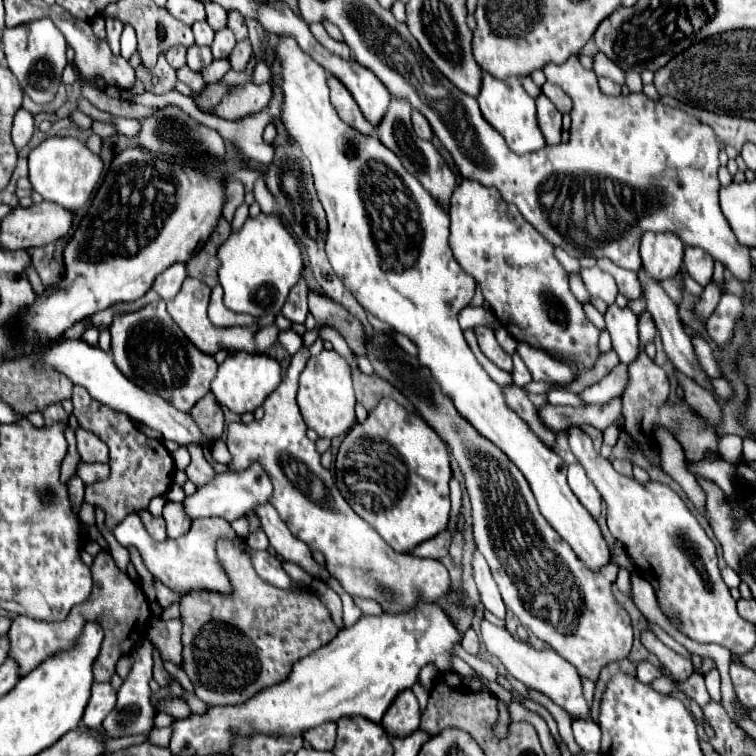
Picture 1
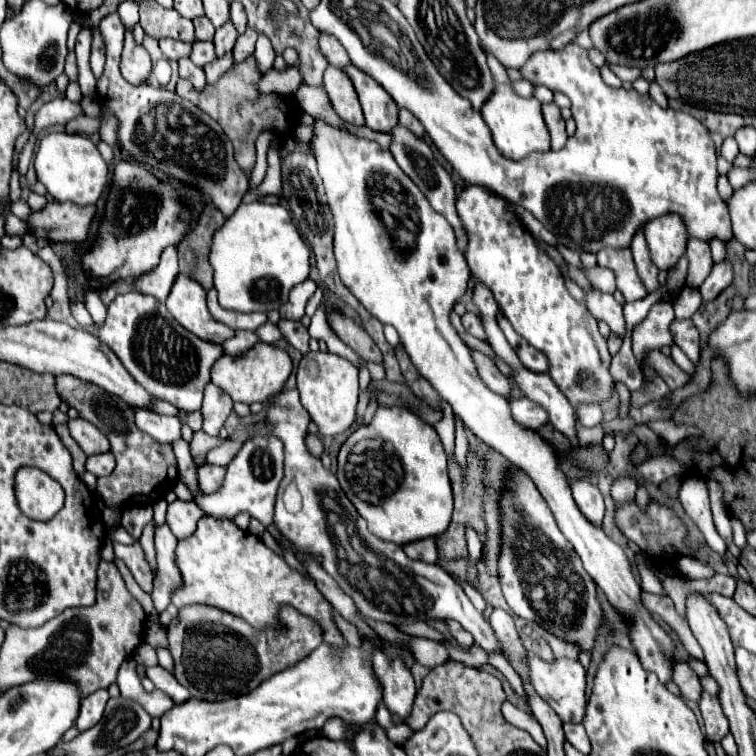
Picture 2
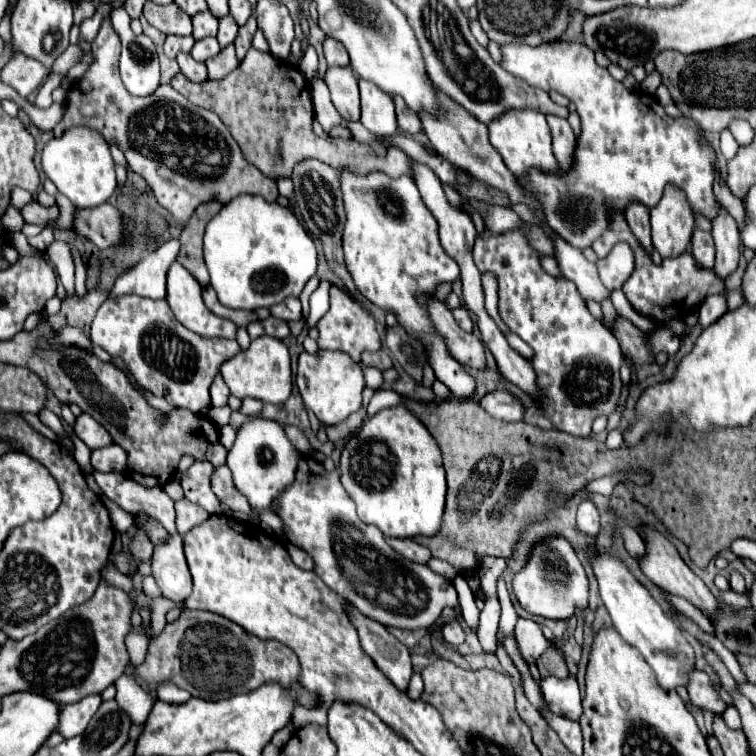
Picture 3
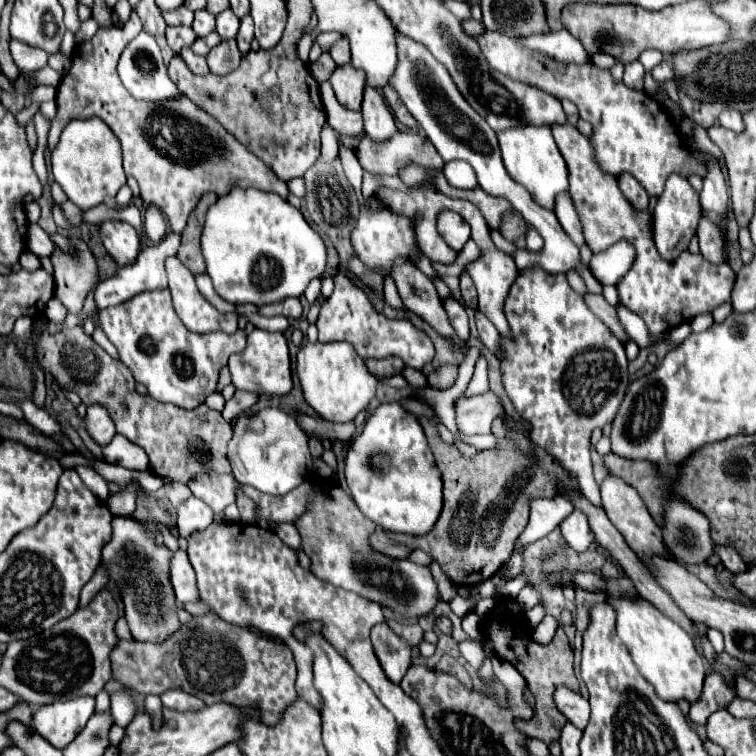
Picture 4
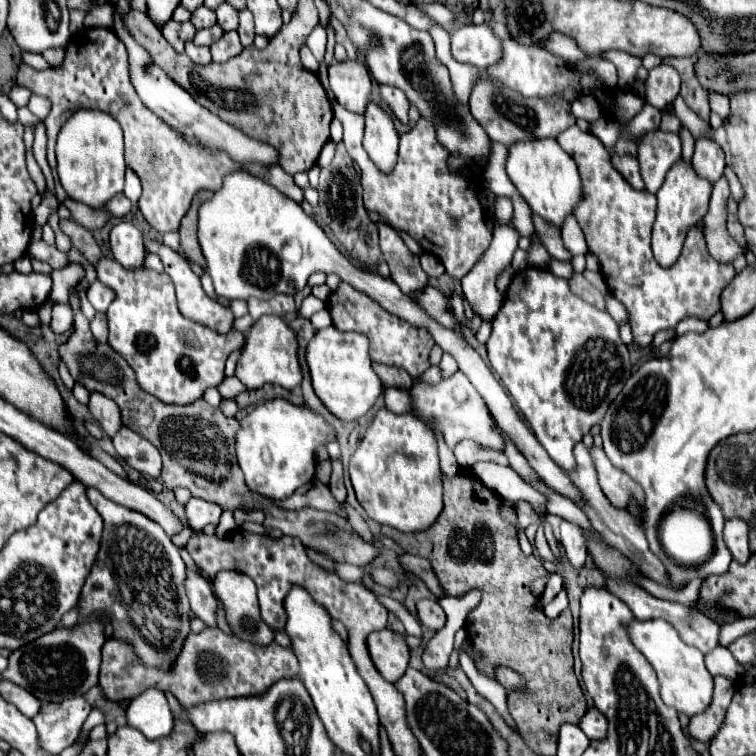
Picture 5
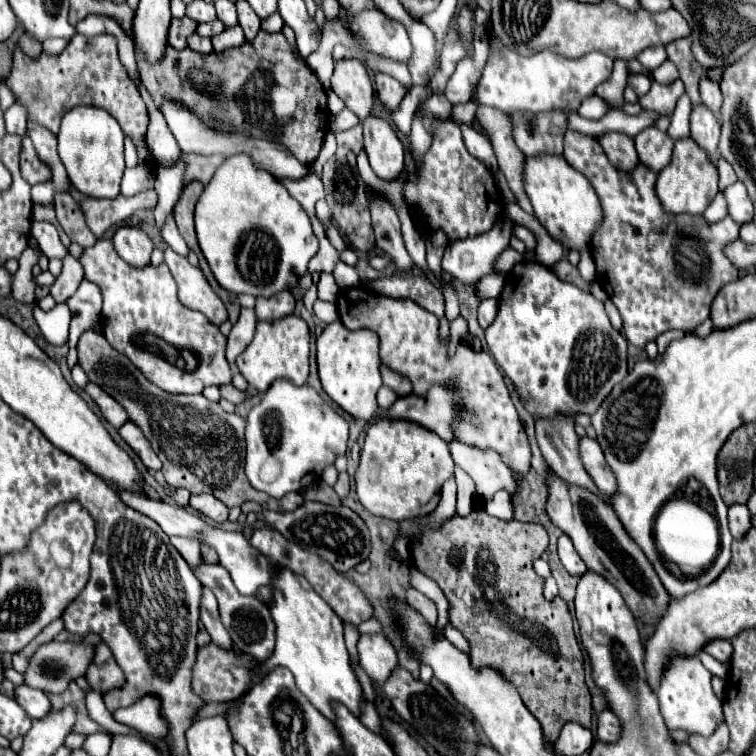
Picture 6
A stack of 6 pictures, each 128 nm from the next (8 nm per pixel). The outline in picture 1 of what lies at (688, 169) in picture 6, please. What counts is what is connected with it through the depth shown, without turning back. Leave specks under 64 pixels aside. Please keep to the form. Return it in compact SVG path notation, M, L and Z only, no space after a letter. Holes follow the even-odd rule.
M646 232L642 236L642 266L656 280L674 276L682 266L682 254L684 242L674 232Z

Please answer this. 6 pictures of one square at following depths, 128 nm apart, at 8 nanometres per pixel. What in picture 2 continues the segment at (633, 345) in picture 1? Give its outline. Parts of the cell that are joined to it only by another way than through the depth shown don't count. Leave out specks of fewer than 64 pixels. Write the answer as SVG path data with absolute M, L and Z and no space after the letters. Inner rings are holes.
M590 286L590 290L584 292L586 296L586 308L596 320L604 320L612 332L624 334L624 316L622 316L622 306L614 300L612 294L600 292Z

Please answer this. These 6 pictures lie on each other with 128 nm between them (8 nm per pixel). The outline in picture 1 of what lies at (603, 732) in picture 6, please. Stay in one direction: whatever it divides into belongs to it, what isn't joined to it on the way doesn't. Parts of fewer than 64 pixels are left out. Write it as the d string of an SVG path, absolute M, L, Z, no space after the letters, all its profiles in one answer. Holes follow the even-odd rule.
M302 346L294 356L288 366L288 372L280 386L264 400L264 418L262 420L252 420L250 424L244 422L232 422L228 426L228 436L226 444L232 454L232 462L228 464L230 470L234 468L246 468L252 460L258 460L266 472L272 478L274 484L274 496L272 496L272 506L280 514L280 518L288 524L288 530L300 538L302 542L308 544L308 548L318 550L324 554L326 568L328 572L340 582L340 586L350 594L358 598L372 598L376 600L384 612L410 612L412 608L418 606L418 602L424 604L436 604L438 596L448 596L450 594L450 576L444 564L432 558L416 558L410 554L400 554L392 552L388 544L378 536L378 532L366 524L366 520L360 520L356 512L346 504L346 500L340 496L340 490L334 484L334 478L330 470L326 470L320 464L320 454L314 448L314 442L306 438L306 424L302 420L302 412L296 404L296 390L298 390L298 376L306 366L306 360L310 358L310 350ZM480 620L480 634L482 634L482 642L484 642L486 650L500 660L500 664L508 670L508 674L518 678L528 688L534 688L534 690L542 692L544 696L548 696L554 704L562 706L568 714L578 716L578 718L588 716L590 708L582 696L580 674L576 672L576 668L572 668L572 664L568 664L568 660L564 660L554 650L536 650L528 642L520 640L518 636L512 636L506 628L494 626L488 620Z

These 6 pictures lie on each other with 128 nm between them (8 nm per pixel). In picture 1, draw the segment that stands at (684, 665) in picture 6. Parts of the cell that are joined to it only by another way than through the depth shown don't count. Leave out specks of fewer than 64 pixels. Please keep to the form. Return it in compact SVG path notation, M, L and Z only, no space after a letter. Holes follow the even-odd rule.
M280 38L276 44L276 52L280 56L280 74L284 92L282 122L288 134L296 138L300 150L312 164L316 194L328 216L326 252L336 276L344 282L344 286L354 294L354 298L362 304L366 312L390 324L394 330L402 332L418 346L420 364L428 366L432 378L438 380L444 396L452 400L454 408L460 412L460 416L464 416L464 420L468 420L484 438L496 444L518 466L518 470L524 474L536 496L542 516L572 546L572 550L586 564L586 568L598 572L602 566L610 564L612 554L598 522L586 512L586 508L570 490L566 482L566 464L552 448L540 444L540 440L532 436L532 428L528 428L528 424L524 424L524 420L520 420L516 412L508 410L500 386L478 364L476 356L472 354L462 334L462 328L458 326L456 314L470 304L476 282L470 274L466 274L460 268L460 264L456 264L456 258L452 256L448 244L450 236L448 214L422 188L422 184L402 166L398 156L390 152L376 136L364 136L340 120L328 96L326 84L328 74L320 64L306 56L292 38ZM640 662L636 668L636 676L638 680L642 680L644 684L650 684L652 680L664 676L664 670L660 666L654 666L652 662Z

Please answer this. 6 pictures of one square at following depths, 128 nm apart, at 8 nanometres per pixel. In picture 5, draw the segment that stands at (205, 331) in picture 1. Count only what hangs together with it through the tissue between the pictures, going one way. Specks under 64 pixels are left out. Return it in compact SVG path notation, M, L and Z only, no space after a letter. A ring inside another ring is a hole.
M149 240L145 242L145 246L148 253L156 253L162 258L164 270L168 272L168 276L172 278L172 282L174 282L174 286L176 286L176 298L178 298L178 308L180 308L180 312L182 312L184 316L188 316L188 318L192 318L192 320L196 320L196 322L200 322L200 324L204 324L204 326L216 330L216 332L230 332L232 322L234 322L232 312L230 312L226 306L222 306L220 302L216 302L214 298L210 298L210 296L204 292L204 288L202 288L202 284L200 284L200 278L192 272L192 268L188 266L188 262L186 262L176 250L168 248L166 244Z

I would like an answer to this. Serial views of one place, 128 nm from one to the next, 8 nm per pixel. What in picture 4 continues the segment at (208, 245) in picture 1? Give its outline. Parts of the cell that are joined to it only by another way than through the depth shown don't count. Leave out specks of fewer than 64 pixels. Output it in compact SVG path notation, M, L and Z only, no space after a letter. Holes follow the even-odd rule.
M214 192L204 194L200 198L200 202L196 204L196 208L192 210L192 214L188 218L188 224L182 232L182 246L178 250L178 258L194 274L202 274L206 270L204 258L202 258L202 252L200 252L200 232L202 232L206 210L208 210L210 204L216 202L216 198L218 196Z

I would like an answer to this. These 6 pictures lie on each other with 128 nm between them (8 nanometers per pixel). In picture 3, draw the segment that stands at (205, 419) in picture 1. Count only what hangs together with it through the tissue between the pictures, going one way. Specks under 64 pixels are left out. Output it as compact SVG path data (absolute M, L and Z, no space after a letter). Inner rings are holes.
M218 374L210 386L210 396L212 396L212 406L224 406L228 402L228 386L222 378L222 374Z

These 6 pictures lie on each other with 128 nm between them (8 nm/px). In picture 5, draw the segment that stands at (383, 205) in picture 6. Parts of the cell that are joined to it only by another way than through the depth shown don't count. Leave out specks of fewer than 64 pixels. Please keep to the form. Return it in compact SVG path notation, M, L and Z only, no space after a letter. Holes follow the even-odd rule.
M378 222L378 232L380 232L382 258L388 262L390 276L400 286L400 290L404 294L410 294L414 290L424 288L428 276L420 268L418 256L406 248L398 230L386 222Z

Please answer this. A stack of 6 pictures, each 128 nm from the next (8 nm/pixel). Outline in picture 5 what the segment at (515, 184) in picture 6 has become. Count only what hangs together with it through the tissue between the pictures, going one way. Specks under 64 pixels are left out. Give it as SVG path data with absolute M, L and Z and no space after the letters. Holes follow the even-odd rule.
M534 214L534 224L536 224L536 232L540 234L540 238L542 238L542 244L546 246L546 250L550 252L550 256L556 256L556 258L560 258L560 260L566 260L566 262L570 262L570 254L564 250L564 246L562 246L562 240L560 240L560 230L556 228L556 226L552 226L552 224L546 224L540 216L536 216Z

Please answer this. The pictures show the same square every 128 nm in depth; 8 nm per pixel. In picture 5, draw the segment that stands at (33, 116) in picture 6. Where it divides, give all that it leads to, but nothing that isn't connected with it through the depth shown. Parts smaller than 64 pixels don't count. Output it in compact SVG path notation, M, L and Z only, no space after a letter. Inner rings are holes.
M86 28L84 40L80 36L74 36L60 66L36 70L22 62L18 66L16 82L18 86L28 88L32 94L44 96L52 102L50 114L44 118L48 134L48 154L54 154L56 150L56 136L64 120L80 108L100 108L120 122L126 144L126 166L136 172L144 190L138 200L140 212L144 214L146 222L158 232L178 230L180 220L190 208L196 190L218 190L222 178L238 168L246 168L248 172L264 178L268 184L272 184L298 204L302 204L304 200L304 190L294 182L294 176L288 176L288 172L284 172L280 166L240 166L232 162L224 152L210 152L180 140L180 136L172 132L172 128L168 128L168 124L164 124L136 96L136 90L128 82L128 52L122 40L110 28Z

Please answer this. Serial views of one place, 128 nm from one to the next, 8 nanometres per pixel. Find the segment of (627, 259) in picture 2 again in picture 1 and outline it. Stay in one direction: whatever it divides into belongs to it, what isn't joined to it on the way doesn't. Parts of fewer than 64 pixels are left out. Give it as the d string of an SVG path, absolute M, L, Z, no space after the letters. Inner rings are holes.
M600 258L598 268L612 274L612 278L618 284L618 292L624 294L628 300L638 300L640 298L640 282L636 278L636 272L624 270L618 264L612 264L612 260L608 260L608 258Z

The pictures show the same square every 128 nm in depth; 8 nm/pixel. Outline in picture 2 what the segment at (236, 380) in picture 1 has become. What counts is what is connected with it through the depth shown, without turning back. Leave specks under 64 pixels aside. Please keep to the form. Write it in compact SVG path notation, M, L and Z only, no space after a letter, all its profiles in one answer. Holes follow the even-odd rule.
M258 342L246 354L220 356L220 360L216 360L212 368L212 382L220 386L226 394L230 394L234 402L244 402L244 404L268 402L274 394L284 390L290 372L292 372L292 360L286 350L272 344Z

